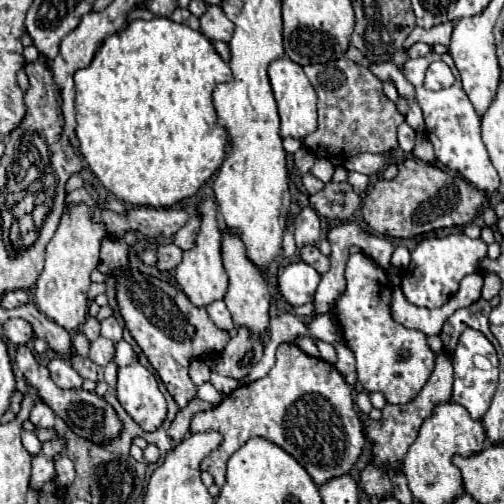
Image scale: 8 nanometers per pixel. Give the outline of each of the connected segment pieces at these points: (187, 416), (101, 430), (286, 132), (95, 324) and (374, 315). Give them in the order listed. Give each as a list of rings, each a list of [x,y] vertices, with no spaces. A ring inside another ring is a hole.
[[[194,398],[186,408],[182,408],[182,410],[176,414],[176,418],[172,420],[172,424],[170,424],[170,428],[168,428],[168,436],[170,436],[176,444],[180,444],[180,440],[184,440],[186,434],[188,434],[188,426],[190,426],[192,416],[194,416],[196,412],[206,410],[206,408],[210,408],[206,402],[202,402],[200,398]]]
[[[18,346],[16,348],[16,366],[20,368],[20,372],[24,372],[24,376],[26,376],[26,380],[32,384],[32,386],[36,386],[38,388],[38,396],[70,426],[70,428],[76,428],[74,432],[76,432],[76,436],[80,436],[80,438],[84,438],[84,440],[88,440],[88,442],[94,442],[94,444],[108,444],[108,442],[112,442],[112,440],[116,440],[116,438],[120,438],[120,434],[122,434],[122,420],[120,420],[120,416],[116,414],[116,410],[102,398],[102,396],[98,396],[98,394],[94,394],[94,392],[88,392],[88,390],[84,390],[84,388],[74,388],[74,390],[62,390],[62,388],[58,388],[54,382],[52,382],[52,378],[50,378],[50,372],[48,372],[48,368],[42,368],[38,362],[36,362],[36,358],[34,358],[34,354],[32,354],[32,350],[28,348],[28,346]]]
[[[288,56],[274,60],[268,66],[268,78],[274,90],[274,98],[278,104],[278,114],[280,114],[280,136],[282,138],[306,138],[310,132],[316,130],[316,92],[312,84],[308,82],[304,70],[300,64],[288,60]]]
[[[86,318],[86,322],[84,322],[84,326],[82,326],[82,332],[86,334],[86,338],[92,342],[92,340],[96,340],[98,336],[100,336],[100,320],[98,318]]]
[[[352,254],[346,264],[346,292],[336,302],[332,316],[338,322],[346,344],[356,356],[356,372],[360,384],[368,392],[382,392],[390,404],[406,404],[420,392],[424,380],[432,374],[436,360],[420,330],[410,330],[394,322],[390,314],[390,280],[372,258],[366,254]],[[398,350],[410,350],[410,358],[400,362]]]

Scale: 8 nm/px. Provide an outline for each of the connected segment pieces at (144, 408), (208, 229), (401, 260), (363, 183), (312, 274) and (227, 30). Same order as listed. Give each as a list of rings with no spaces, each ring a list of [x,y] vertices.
[[[138,360],[136,364],[118,368],[116,396],[122,408],[148,432],[156,430],[166,418],[166,400],[158,382]]]
[[[212,200],[202,202],[200,214],[202,214],[202,228],[196,238],[196,248],[184,252],[184,260],[176,268],[176,282],[180,284],[182,292],[188,296],[188,300],[194,306],[206,308],[208,304],[224,298],[224,294],[228,290],[228,276],[222,268],[222,256],[220,256],[220,224],[216,220],[216,216],[218,216],[216,202],[212,202]]]
[[[404,246],[396,248],[394,254],[392,254],[390,264],[396,266],[396,268],[400,268],[400,270],[404,270],[404,268],[410,264],[410,252],[408,252],[408,248],[404,248]]]
[[[348,172],[348,180],[346,180],[348,184],[352,184],[352,188],[354,188],[354,192],[356,194],[360,194],[360,192],[364,192],[366,188],[368,188],[368,184],[370,184],[370,178],[366,176],[366,174],[358,174],[358,172]]]
[[[292,262],[278,276],[280,294],[292,306],[302,306],[312,302],[318,284],[320,284],[320,274],[306,262]]]
[[[208,6],[208,12],[200,16],[200,30],[210,40],[228,42],[232,38],[234,24],[224,16],[224,10],[220,6]]]

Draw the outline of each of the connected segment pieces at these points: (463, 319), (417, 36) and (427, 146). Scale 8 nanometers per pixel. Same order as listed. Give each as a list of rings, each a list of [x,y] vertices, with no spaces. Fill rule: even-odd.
[[[478,300],[466,308],[460,308],[456,310],[446,322],[444,322],[444,328],[440,332],[440,338],[444,342],[444,352],[448,354],[454,354],[458,340],[462,332],[467,328],[474,328],[474,330],[480,330],[494,346],[498,346],[496,338],[490,334],[488,330],[488,316],[490,316],[490,304],[486,300]]]
[[[446,22],[446,24],[438,24],[430,30],[424,30],[424,28],[414,28],[412,34],[404,40],[404,50],[408,50],[412,44],[416,42],[426,42],[430,46],[434,44],[444,44],[448,46],[450,44],[450,38],[452,38],[452,28],[454,24],[452,22]]]
[[[418,134],[418,138],[416,138],[416,146],[414,146],[412,154],[414,154],[418,160],[422,160],[422,162],[432,162],[432,160],[434,160],[432,144],[430,144],[430,140],[428,140],[424,134]]]

